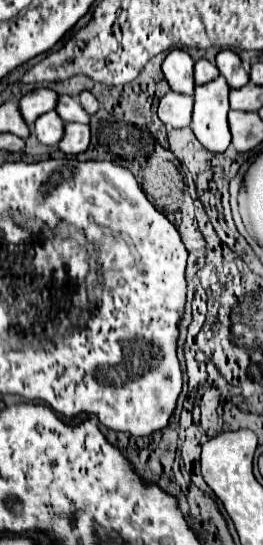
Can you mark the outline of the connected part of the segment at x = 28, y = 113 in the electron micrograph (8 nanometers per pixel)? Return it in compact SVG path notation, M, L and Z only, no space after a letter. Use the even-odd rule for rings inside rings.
M36 88L28 94L24 94L18 102L18 110L20 110L24 122L28 126L32 126L40 114L44 114L44 112L52 110L52 106L56 106L56 98L58 98L58 94L48 88Z

